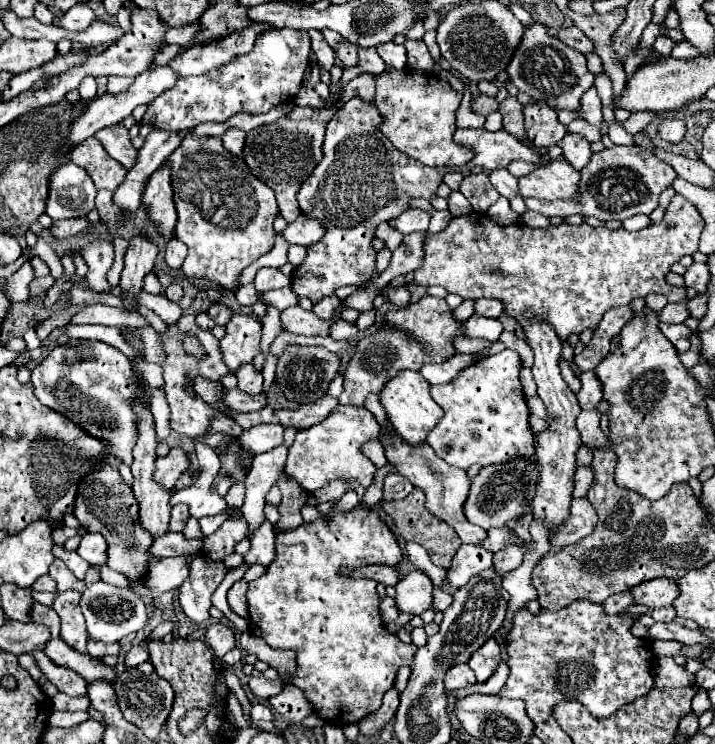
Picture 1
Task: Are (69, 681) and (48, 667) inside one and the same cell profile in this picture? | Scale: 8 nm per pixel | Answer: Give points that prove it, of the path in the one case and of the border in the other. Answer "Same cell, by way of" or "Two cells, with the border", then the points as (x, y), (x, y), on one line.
Same cell, by way of (65, 675)

